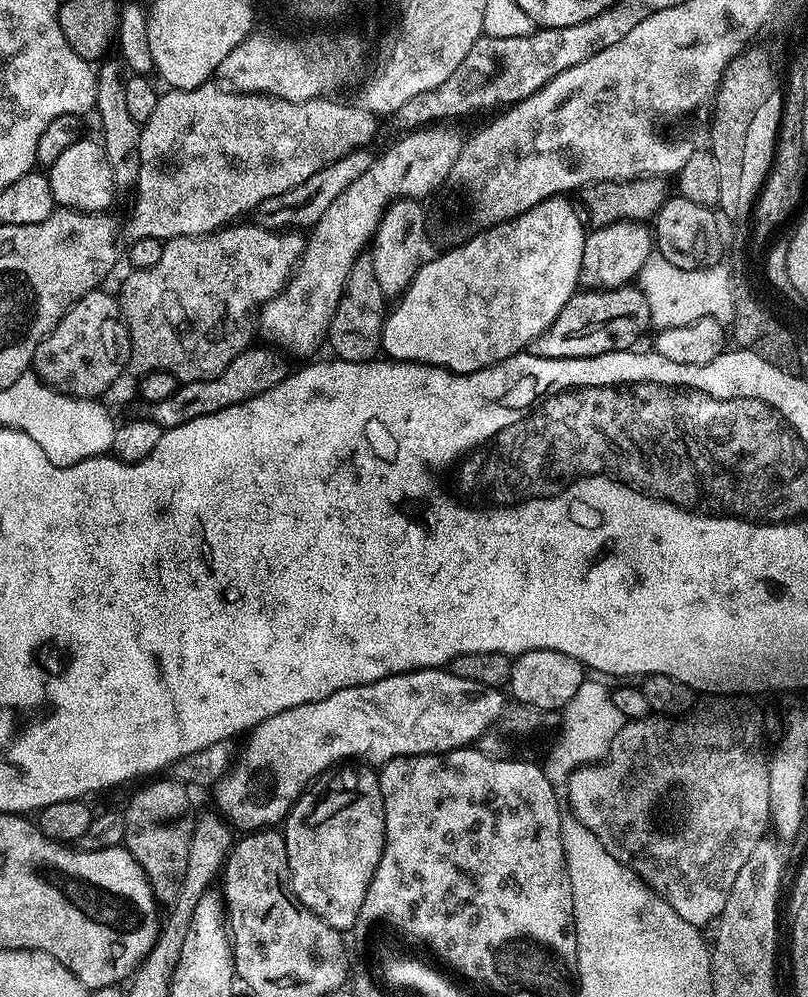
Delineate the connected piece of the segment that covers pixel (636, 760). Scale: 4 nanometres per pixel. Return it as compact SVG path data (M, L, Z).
M724 694L719 698L712 698L709 704L695 709L691 714L673 722L668 718L645 718L642 720L629 720L624 729L610 742L608 753L603 759L581 764L567 773L568 776L568 804L576 815L581 829L592 832L598 842L625 868L633 872L660 896L671 908L678 918L690 922L698 929L704 924L719 921L722 910L726 906L726 898L730 898L730 886L734 886L734 878L738 878L738 870L742 870L746 858L753 853L760 839L766 836L772 818L770 806L770 774L768 773L769 753L764 753L764 720L760 712L751 704L751 699L741 698L736 694Z

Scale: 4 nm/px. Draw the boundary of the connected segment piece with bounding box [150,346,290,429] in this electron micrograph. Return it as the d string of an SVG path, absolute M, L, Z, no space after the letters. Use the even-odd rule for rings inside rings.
M253 346L242 354L238 354L238 358L234 358L234 362L230 362L230 366L226 366L226 370L218 374L218 378L199 380L189 384L181 383L174 390L174 394L170 394L170 398L151 405L150 419L163 429L182 426L182 422L194 422L194 418L202 418L206 414L218 414L218 410L226 410L226 406L241 404L278 386L278 382L287 378L290 365L284 361L283 351L272 346L264 347L268 348Z

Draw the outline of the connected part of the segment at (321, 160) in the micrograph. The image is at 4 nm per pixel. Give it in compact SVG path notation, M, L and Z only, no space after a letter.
M209 82L197 88L174 88L165 91L158 98L158 106L154 106L154 114L140 130L141 138L141 173L134 185L136 191L136 212L140 215L143 235L153 236L159 240L172 240L175 236L206 236L209 232L219 232L221 228L239 221L248 211L259 209L266 198L274 198L278 194L286 194L286 190L294 190L310 174L318 174L330 162L336 162L356 148L367 147L376 134L377 117L361 106L339 104L336 98L307 100L299 104L283 100L277 96L261 96L258 92L238 92L220 82Z

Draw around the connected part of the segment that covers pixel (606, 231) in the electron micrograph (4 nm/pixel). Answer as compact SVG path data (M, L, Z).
M616 220L601 228L592 228L585 235L582 246L580 284L588 290L613 286L628 286L639 277L646 258L654 251L654 232L647 223L639 220Z

